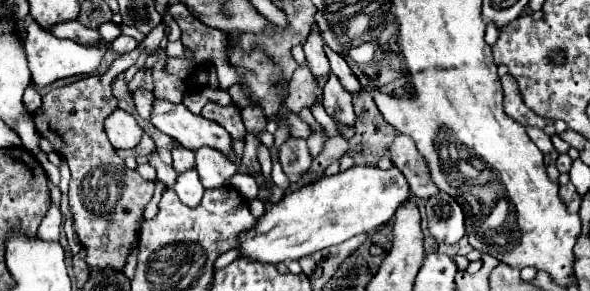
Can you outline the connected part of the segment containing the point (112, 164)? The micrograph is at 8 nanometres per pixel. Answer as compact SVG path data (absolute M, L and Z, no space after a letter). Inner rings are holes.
M161 22L158 26L139 43L137 50L133 50L125 56L119 56L103 76L89 76L89 78L83 78L83 80L73 82L73 84L63 86L63 88L55 88L49 94L45 94L43 96L43 106L33 114L33 122L39 130L39 134L53 144L55 152L59 156L63 156L67 160L69 168L71 168L69 206L71 206L73 220L75 220L75 232L79 236L81 246L87 250L87 264L89 264L91 270L111 268L111 270L123 272L129 252L139 246L139 224L143 220L143 210L153 196L153 186L155 184L143 180L135 170L129 170L125 166L125 162L117 156L115 148L109 144L103 122L117 108L117 98L111 94L111 82L115 80L117 74L125 72L129 66L135 64L135 60L139 58L142 50L152 55L155 50L159 49L159 44L166 35L167 25Z

